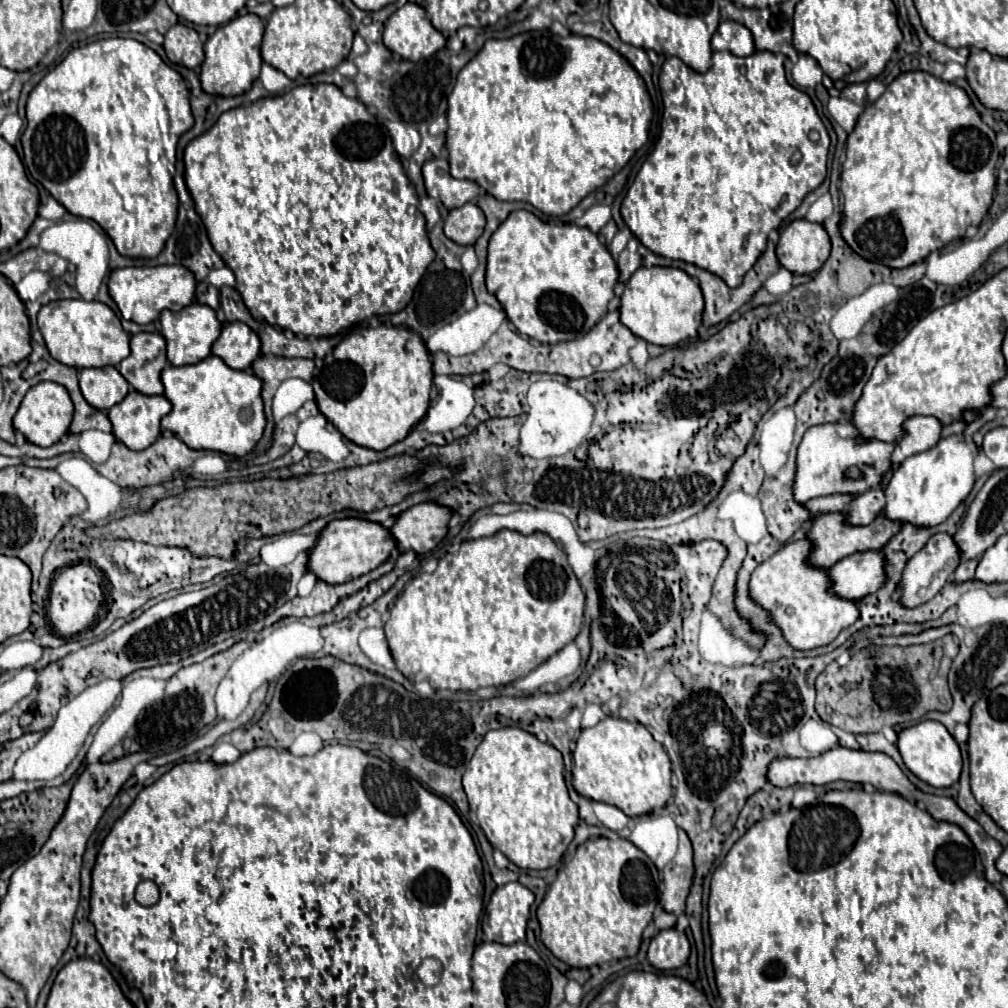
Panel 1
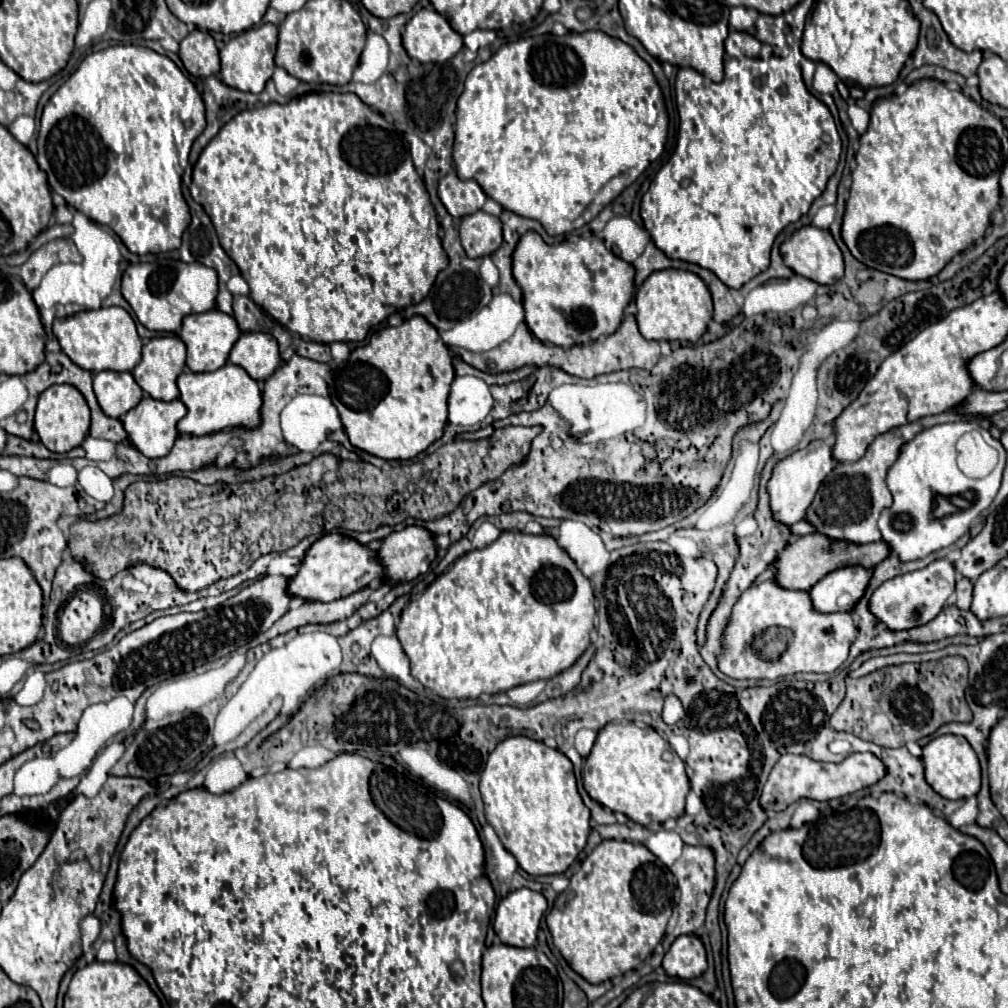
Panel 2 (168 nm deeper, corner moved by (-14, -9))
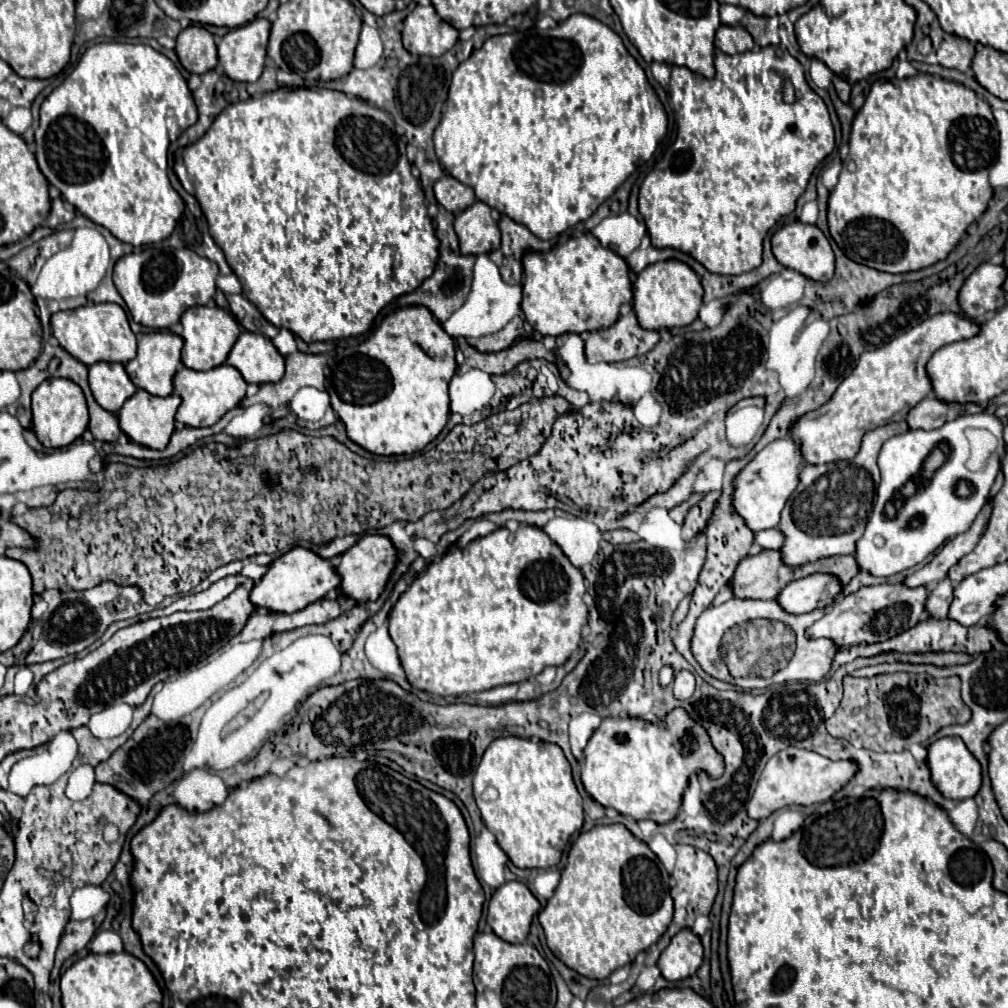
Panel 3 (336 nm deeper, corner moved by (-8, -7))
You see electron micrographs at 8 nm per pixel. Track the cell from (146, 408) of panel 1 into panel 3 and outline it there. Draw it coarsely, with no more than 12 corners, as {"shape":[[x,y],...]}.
{"shape":[[138,390],[118,412],[124,434],[164,450],[180,396]]}

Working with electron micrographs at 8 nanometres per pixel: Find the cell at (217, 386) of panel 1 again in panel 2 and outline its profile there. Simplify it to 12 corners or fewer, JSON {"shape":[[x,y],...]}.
{"shape":[[236,364],[182,372],[178,432],[262,426],[258,382]]}

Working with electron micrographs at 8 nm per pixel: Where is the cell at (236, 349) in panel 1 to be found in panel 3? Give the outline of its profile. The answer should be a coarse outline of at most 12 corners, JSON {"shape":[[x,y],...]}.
{"shape":[[242,332],[228,354],[248,384],[280,382],[284,356],[268,336]]}

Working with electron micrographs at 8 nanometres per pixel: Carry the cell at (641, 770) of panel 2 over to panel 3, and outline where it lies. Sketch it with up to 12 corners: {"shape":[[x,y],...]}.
{"shape":[[684,708],[658,724],[604,718],[586,792],[636,820],[670,822],[690,776],[724,774]]}

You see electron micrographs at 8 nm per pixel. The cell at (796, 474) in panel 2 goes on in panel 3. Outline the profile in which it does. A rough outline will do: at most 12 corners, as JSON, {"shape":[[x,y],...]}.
{"shape":[[794,440],[764,446],[732,478],[732,510],[776,528],[798,486]]}

